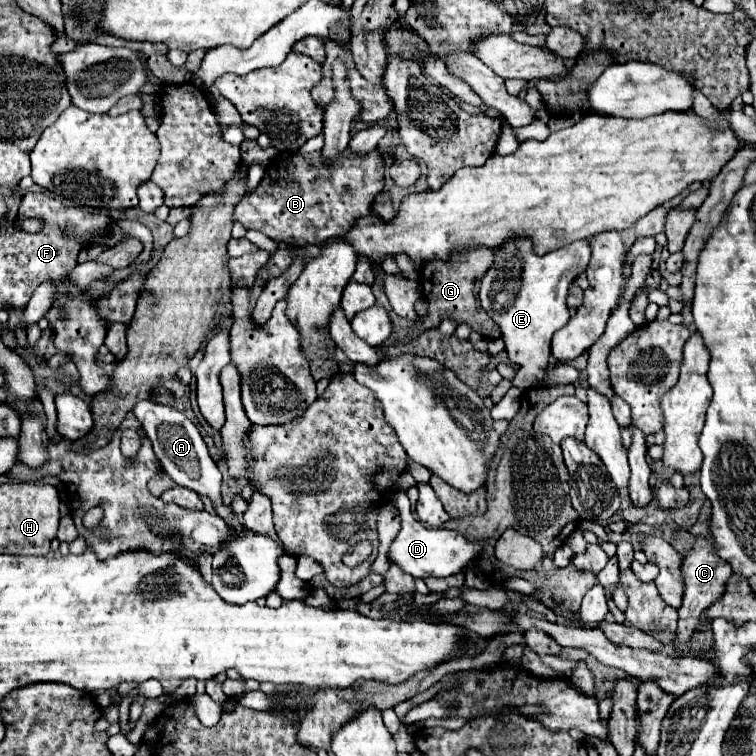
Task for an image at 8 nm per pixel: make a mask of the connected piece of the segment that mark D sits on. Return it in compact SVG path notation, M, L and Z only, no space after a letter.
M398 492L394 496L394 506L400 512L402 528L390 546L388 560L398 562L402 570L406 570L410 576L414 578L452 576L456 572L462 572L482 552L482 546L484 546L482 540L468 540L464 534L448 528L426 528L422 522L414 520L406 492Z

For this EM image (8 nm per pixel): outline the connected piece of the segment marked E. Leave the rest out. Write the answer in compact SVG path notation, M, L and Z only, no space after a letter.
M528 236L506 240L506 244L494 248L494 264L478 280L478 298L482 308L500 326L502 340L510 362L518 366L512 384L520 390L542 386L544 368L550 358L550 340L568 318L566 296L568 288L578 274L588 268L592 256L592 244L588 238L552 250L544 256L534 252L534 242Z

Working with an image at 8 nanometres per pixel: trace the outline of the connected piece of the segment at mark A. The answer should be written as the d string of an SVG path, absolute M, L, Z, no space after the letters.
M140 400L134 404L132 414L136 416L136 420L142 424L148 440L152 442L154 454L158 456L162 470L180 486L186 486L198 494L208 496L214 505L217 515L219 515L230 528L234 528L238 534L242 534L242 523L238 519L237 514L232 512L220 498L220 482L222 482L222 474L218 470L218 466L214 464L214 460L208 454L208 448L198 432L198 428L192 424L192 420L186 418L184 412L178 412L170 406L158 404L154 400Z

